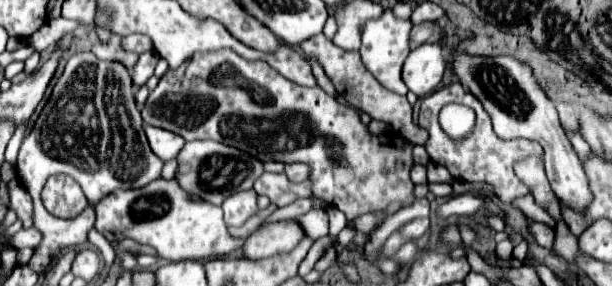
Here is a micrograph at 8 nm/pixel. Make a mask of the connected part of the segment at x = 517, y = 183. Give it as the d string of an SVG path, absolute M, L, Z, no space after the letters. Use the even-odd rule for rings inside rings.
M459 82L443 86L441 90L435 90L433 94L421 98L419 126L429 132L429 138L425 142L425 150L427 150L429 158L435 164L445 166L453 178L459 178L459 180L465 180L465 182L487 182L487 184L491 184L495 196L503 204L507 204L511 208L515 208L515 200L517 198L531 194L531 190L515 176L513 166L515 166L515 162L519 162L523 158L529 158L529 156L543 158L541 144L539 142L531 142L531 140L501 140L499 136L495 136L495 132L491 128L489 114L483 110L479 100L471 92L467 92ZM443 102L457 102L457 104L465 104L465 106L475 110L477 124L475 124L475 130L473 130L471 138L461 140L461 142L453 142L451 138L445 136L445 132L437 124L437 114L443 108Z

